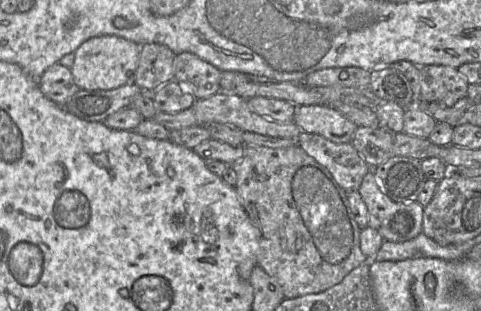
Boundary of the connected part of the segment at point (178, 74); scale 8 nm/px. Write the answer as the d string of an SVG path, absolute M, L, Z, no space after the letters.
M190 52L175 58L174 80L185 86L196 99L203 99L221 91L221 70Z

